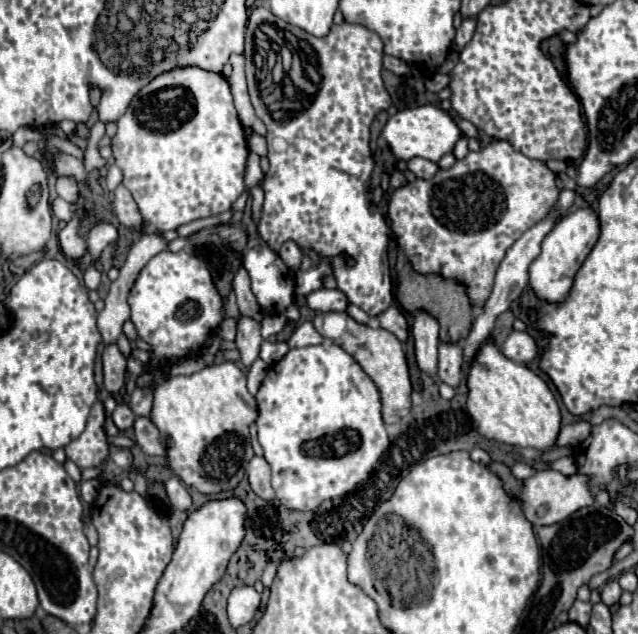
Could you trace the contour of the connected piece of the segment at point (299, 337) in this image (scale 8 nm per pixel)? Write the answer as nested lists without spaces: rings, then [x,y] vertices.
[[[303,322],[297,326],[297,330],[293,332],[293,336],[289,338],[289,348],[301,348],[301,346],[313,346],[313,344],[321,344],[323,338],[321,334],[313,328],[311,322]]]

